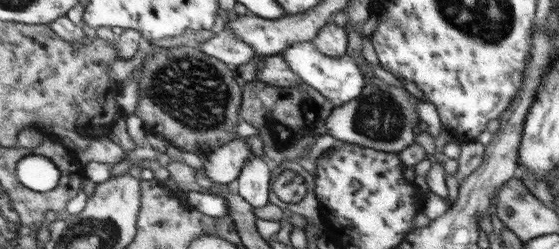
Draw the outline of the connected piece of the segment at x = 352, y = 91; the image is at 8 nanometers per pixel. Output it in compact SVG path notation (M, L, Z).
M312 40L293 42L281 54L293 73L296 73L305 83L317 89L323 97L333 103L334 107L343 106L343 104L357 98L361 94L365 83L368 82L368 77L357 67L357 63L351 55L345 54L337 58L329 57L319 52Z

